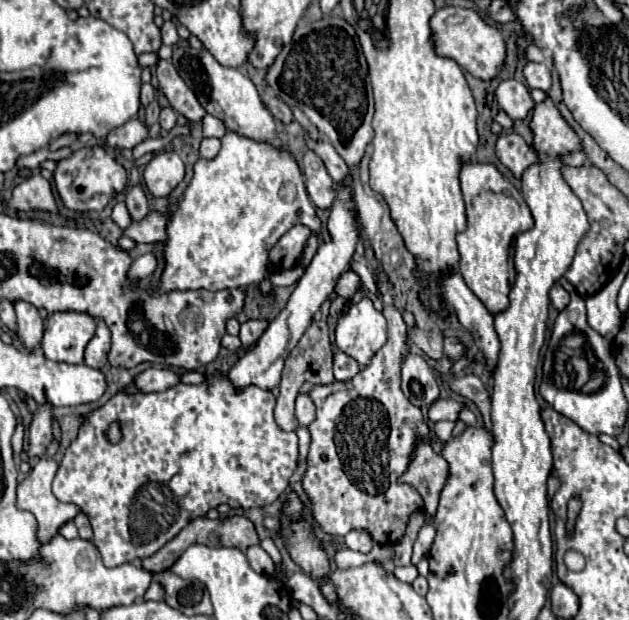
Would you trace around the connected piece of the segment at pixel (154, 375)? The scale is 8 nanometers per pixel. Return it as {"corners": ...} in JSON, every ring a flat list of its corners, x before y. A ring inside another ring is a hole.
{"corners":[[150,367,138,377,134,377,132,385,128,387,130,393,134,391,166,391,168,387,174,387,180,383,180,375,174,373,172,369,160,369,160,367]]}

